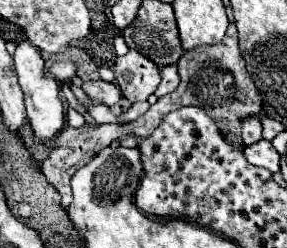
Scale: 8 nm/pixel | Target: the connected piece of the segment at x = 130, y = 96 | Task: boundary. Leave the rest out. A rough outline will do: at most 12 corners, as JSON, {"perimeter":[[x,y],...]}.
{"perimeter":[[134,50],[116,60],[122,96],[148,100],[160,84],[156,64]]}

